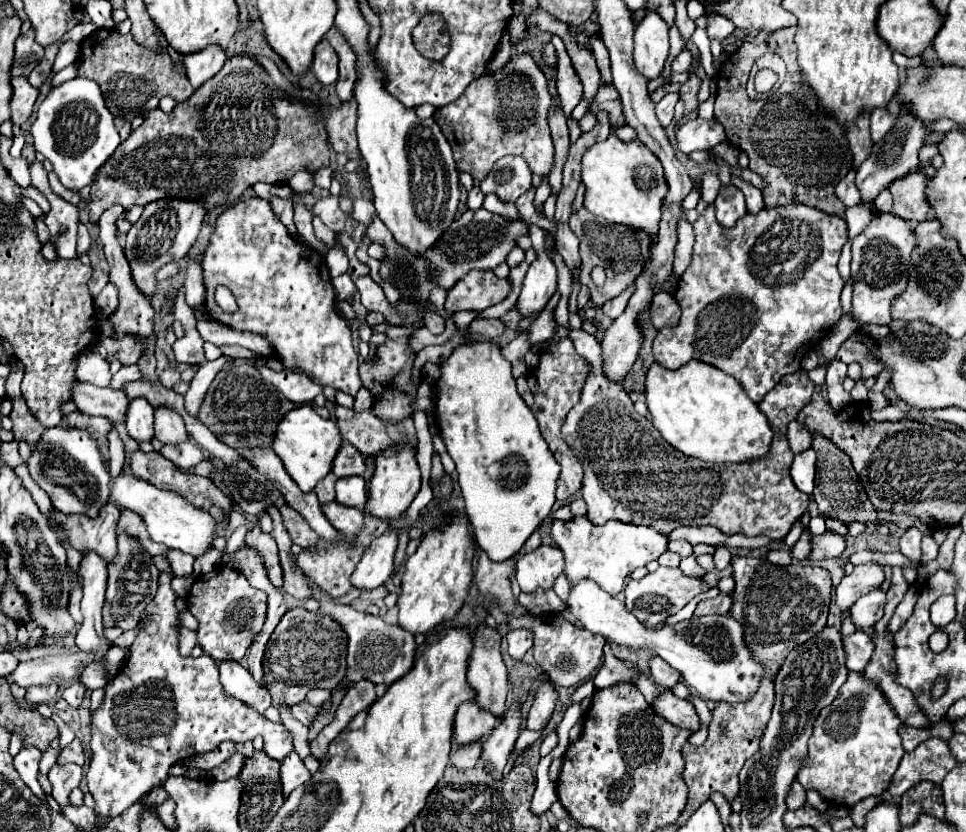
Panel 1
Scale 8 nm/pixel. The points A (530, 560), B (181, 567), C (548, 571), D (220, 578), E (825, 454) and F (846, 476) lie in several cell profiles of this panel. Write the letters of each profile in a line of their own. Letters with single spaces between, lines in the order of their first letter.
A C
B
D
E F

